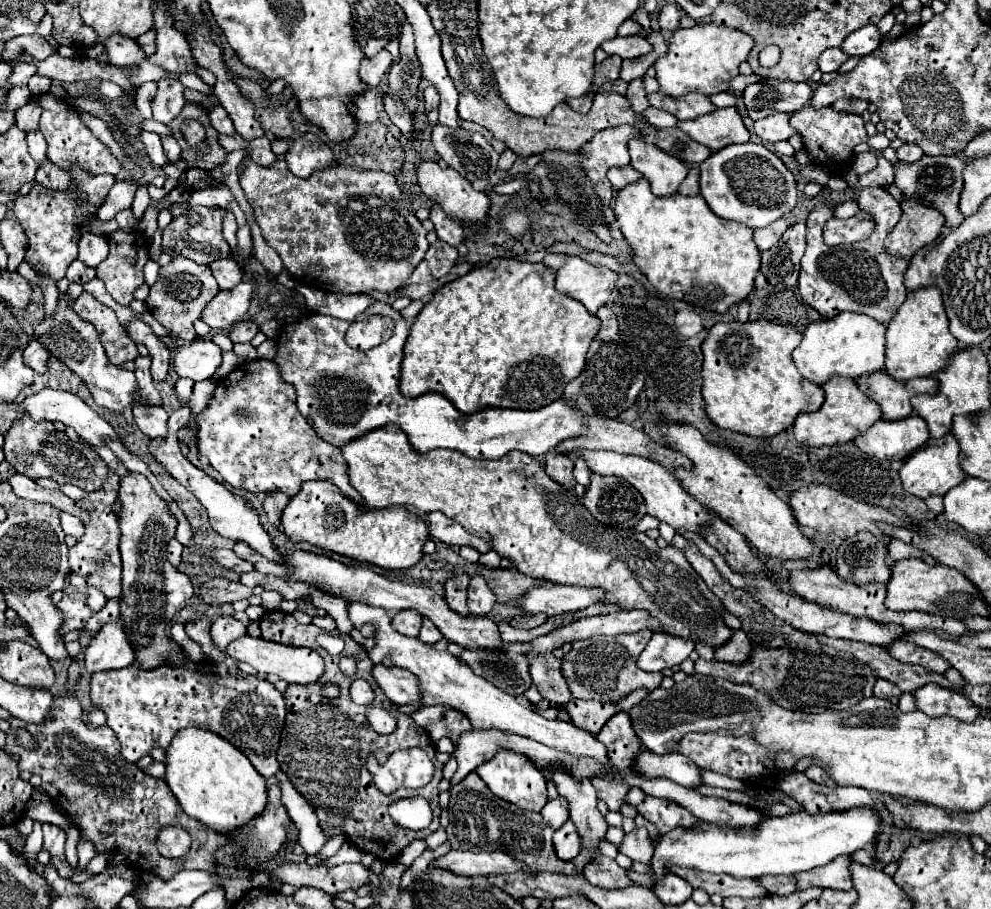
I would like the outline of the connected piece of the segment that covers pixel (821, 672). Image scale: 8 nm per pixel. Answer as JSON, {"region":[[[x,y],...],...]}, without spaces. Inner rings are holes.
{"region":[[[675,533],[673,541],[669,543],[677,549],[681,549],[687,557],[687,561],[693,565],[693,569],[703,577],[703,581],[709,585],[709,589],[725,603],[727,611],[737,615],[743,621],[743,631],[747,633],[753,655],[751,661],[745,665],[729,665],[729,663],[717,663],[717,661],[695,661],[695,671],[701,675],[715,675],[723,677],[733,683],[745,683],[749,681],[759,691],[765,691],[773,697],[775,703],[787,709],[799,709],[809,713],[821,713],[827,709],[847,709],[849,705],[859,703],[865,697],[873,695],[873,685],[877,679],[877,673],[857,661],[853,655],[837,651],[829,645],[823,645],[817,641],[817,637],[809,633],[801,633],[787,625],[783,619],[775,617],[771,611],[767,611],[763,605],[759,605],[751,595],[747,595],[741,589],[735,589],[729,585],[711,559],[703,557],[699,549],[683,539],[679,533]]]}

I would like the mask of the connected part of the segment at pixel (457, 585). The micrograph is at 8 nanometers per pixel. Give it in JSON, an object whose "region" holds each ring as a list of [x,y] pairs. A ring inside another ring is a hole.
{"region":[[[457,575],[455,579],[445,583],[445,601],[447,601],[449,609],[455,611],[457,615],[463,615],[463,617],[469,615],[467,587],[469,587],[469,577],[467,575]]]}

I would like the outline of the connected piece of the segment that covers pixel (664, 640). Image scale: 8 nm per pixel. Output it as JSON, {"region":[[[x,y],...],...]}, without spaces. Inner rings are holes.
{"region":[[[653,633],[649,645],[639,655],[637,665],[645,671],[663,671],[665,667],[681,665],[693,649],[695,645],[687,639],[673,637],[667,633]]]}

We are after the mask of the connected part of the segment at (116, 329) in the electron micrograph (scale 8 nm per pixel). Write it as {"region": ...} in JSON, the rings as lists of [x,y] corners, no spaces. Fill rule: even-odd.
{"region":[[[83,291],[79,295],[79,299],[75,299],[75,303],[73,303],[73,311],[83,321],[91,321],[95,325],[97,335],[99,335],[111,363],[121,365],[125,361],[135,361],[135,357],[139,355],[137,345],[129,339],[127,331],[119,325],[113,309],[105,307],[93,295]]]}

